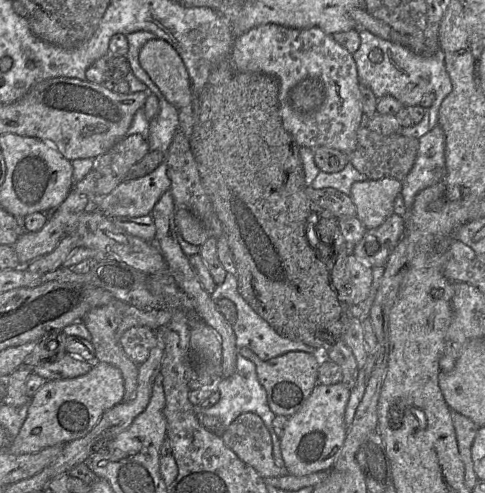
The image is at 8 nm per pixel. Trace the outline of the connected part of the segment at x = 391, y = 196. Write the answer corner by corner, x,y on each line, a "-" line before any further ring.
394,178
368,179
353,183
350,192
356,216
366,229
373,229
394,213
394,201
402,192
402,182

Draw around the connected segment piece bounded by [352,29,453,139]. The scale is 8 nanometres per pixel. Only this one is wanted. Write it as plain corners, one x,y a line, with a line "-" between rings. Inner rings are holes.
365,29
359,30
360,46
352,54
356,62
360,85
371,89
377,99
390,95
403,104
404,107
419,106
422,97
433,93
435,99
430,108
426,109
423,119
410,127
402,127
399,134
421,138
438,125
439,109
442,101
452,91
452,82
445,67
441,54
417,54
411,49
375,36
-
408,83
414,84
413,90
406,90

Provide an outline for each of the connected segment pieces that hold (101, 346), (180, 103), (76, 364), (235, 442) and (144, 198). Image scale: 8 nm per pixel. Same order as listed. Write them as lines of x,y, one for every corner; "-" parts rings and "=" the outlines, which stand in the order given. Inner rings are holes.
113,299
104,306
91,309
82,319
91,334
90,342
95,351
95,361
108,363
121,371
125,394
122,402
134,399
137,389
138,367
124,352
120,339
125,331
132,327
147,327
161,330
173,317
173,309
140,309
118,299
=
159,38
147,41
140,49
139,62
169,103
180,110
190,102
190,78
180,55
171,44
=
66,353
57,361
40,364
30,369
31,372
50,381
76,378
87,374
92,367
93,363
=
240,414
220,433
220,437
240,460
252,466
261,477
289,475
284,466
278,467
274,463
270,433
257,414
=
164,160
153,172
141,178
122,181
110,194
93,198
97,208
105,216
141,217
151,215
161,196
169,191
171,181

